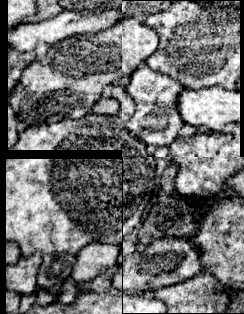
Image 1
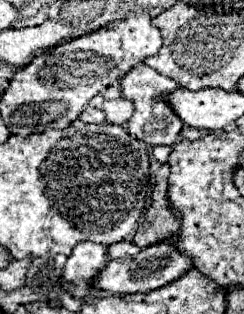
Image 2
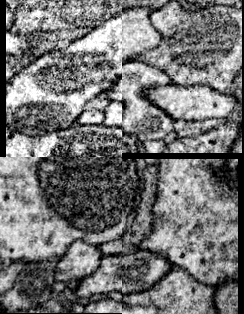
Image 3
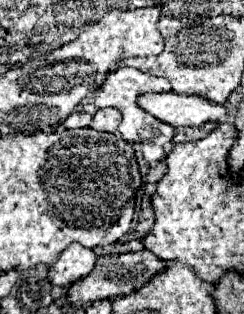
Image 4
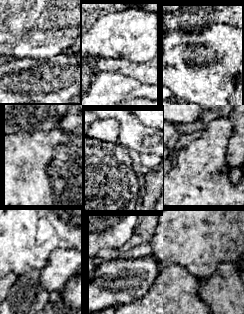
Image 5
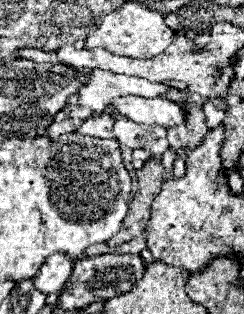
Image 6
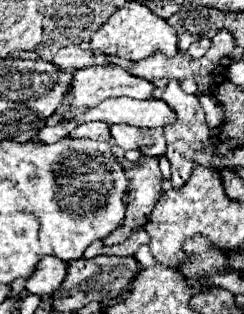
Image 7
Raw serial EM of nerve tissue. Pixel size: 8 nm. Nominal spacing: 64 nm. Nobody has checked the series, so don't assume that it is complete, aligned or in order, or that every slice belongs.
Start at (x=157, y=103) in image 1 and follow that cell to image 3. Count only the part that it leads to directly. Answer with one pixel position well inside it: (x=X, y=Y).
(x=128, y=82)

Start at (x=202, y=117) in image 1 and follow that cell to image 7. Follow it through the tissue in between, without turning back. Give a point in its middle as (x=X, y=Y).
(x=143, y=114)

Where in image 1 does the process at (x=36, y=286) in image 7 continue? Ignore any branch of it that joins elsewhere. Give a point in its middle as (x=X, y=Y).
(x=94, y=259)

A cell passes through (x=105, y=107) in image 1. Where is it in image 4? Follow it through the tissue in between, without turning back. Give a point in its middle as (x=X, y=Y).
(x=77, y=119)

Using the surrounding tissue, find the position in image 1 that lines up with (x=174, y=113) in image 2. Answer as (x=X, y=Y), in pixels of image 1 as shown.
(x=170, y=114)

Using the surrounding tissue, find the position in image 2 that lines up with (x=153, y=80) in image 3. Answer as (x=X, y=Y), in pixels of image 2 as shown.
(x=156, y=85)

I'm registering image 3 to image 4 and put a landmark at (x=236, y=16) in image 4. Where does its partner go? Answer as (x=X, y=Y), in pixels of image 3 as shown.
(x=233, y=11)

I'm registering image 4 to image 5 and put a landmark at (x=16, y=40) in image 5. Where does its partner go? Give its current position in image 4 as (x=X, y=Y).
(x=18, y=42)

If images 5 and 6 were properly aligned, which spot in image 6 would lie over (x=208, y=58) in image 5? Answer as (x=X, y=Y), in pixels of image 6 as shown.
(x=210, y=52)

